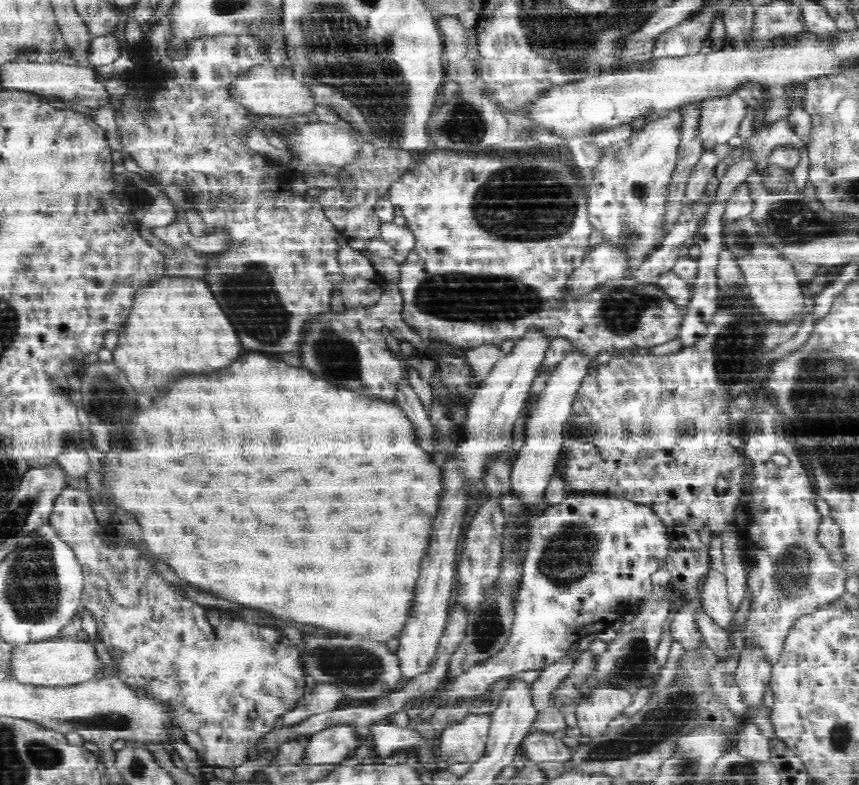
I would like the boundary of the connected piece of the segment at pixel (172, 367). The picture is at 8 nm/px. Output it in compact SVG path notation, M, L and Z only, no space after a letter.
M162 278L136 292L130 316L118 334L113 362L128 374L132 386L148 398L170 394L170 388L188 376L222 370L244 352L234 324L220 308L210 286L192 278Z

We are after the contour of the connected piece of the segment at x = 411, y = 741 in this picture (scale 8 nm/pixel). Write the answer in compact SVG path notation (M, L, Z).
M386 719L372 722L370 736L374 742L374 752L378 758L390 756L394 750L406 749L419 743L419 736L409 728L398 728Z

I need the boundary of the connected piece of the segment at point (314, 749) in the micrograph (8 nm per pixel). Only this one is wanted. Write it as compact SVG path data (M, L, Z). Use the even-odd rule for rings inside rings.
M336 726L311 735L299 760L302 764L323 765L341 762L354 754L359 736L355 728Z

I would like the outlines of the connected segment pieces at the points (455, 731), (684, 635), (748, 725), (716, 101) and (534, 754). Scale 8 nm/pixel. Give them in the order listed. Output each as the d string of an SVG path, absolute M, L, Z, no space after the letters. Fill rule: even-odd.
M468 714L455 726L442 732L441 759L447 764L476 762L485 749L489 737L491 715Z
M700 598L689 600L672 614L672 620L670 620L669 635L674 641L680 642L685 651L696 648L698 642L702 640L701 632L694 619L694 608L700 605Z
M745 721L743 729L736 734L735 748L740 756L756 762L771 762L771 740L762 734L752 721Z
M732 94L701 101L698 109L698 139L704 151L712 151L717 144L728 143L736 136L748 106Z
M544 731L530 732L522 745L524 745L524 751L530 760L536 762L565 761L574 756L574 750L566 746L562 738L555 738L551 733Z

